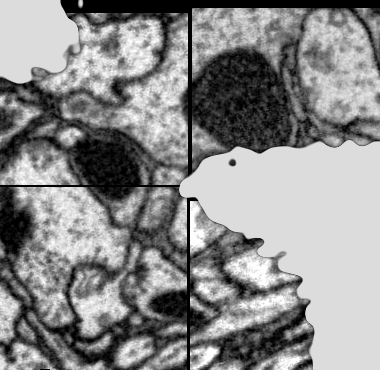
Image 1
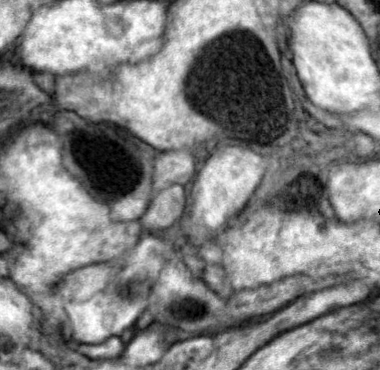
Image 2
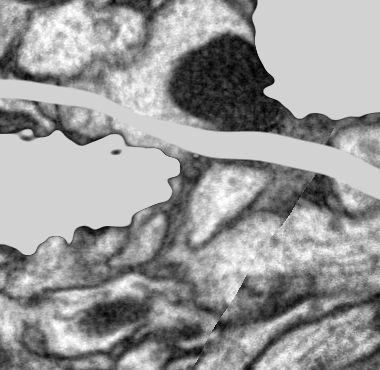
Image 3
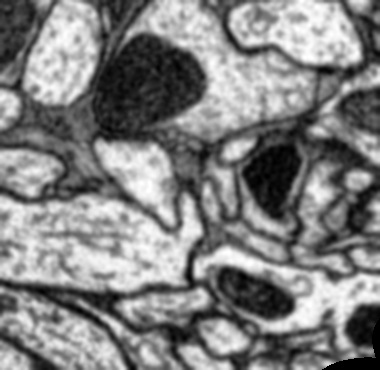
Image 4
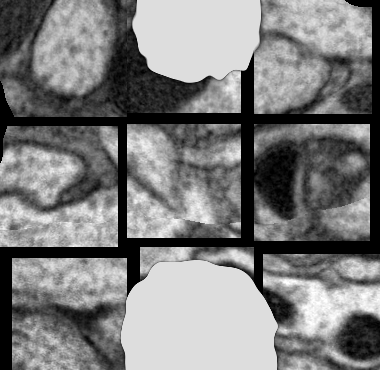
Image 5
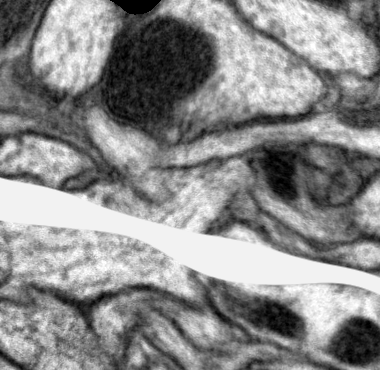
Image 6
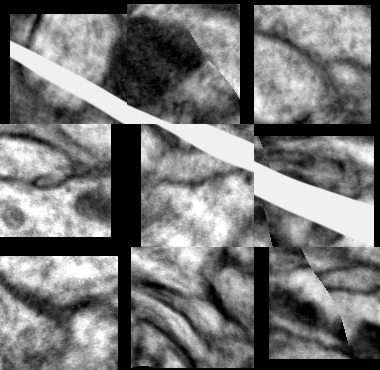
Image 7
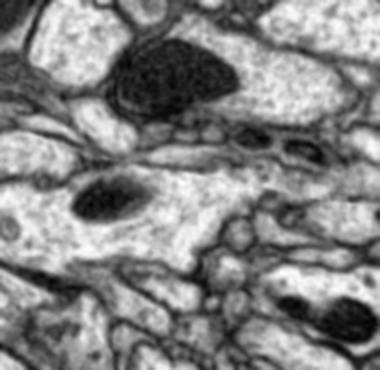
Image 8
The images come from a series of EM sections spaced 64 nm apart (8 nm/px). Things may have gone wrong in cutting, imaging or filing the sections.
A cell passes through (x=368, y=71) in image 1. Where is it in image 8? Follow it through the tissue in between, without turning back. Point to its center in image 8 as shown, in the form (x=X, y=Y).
(x=76, y=46)

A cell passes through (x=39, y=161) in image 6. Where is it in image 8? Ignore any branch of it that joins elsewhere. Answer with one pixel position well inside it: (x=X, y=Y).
(x=11, y=152)

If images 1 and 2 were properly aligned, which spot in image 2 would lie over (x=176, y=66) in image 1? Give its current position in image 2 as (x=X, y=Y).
(x=181, y=47)

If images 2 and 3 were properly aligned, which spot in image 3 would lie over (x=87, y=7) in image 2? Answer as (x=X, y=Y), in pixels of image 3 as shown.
(x=80, y=14)

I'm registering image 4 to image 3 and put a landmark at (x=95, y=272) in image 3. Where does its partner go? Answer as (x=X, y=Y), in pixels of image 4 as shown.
(x=263, y=244)

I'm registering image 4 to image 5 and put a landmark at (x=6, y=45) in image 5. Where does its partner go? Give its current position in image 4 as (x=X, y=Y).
(x=2, y=53)

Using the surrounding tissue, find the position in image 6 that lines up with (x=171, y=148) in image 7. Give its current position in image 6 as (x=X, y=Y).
(x=157, y=141)

